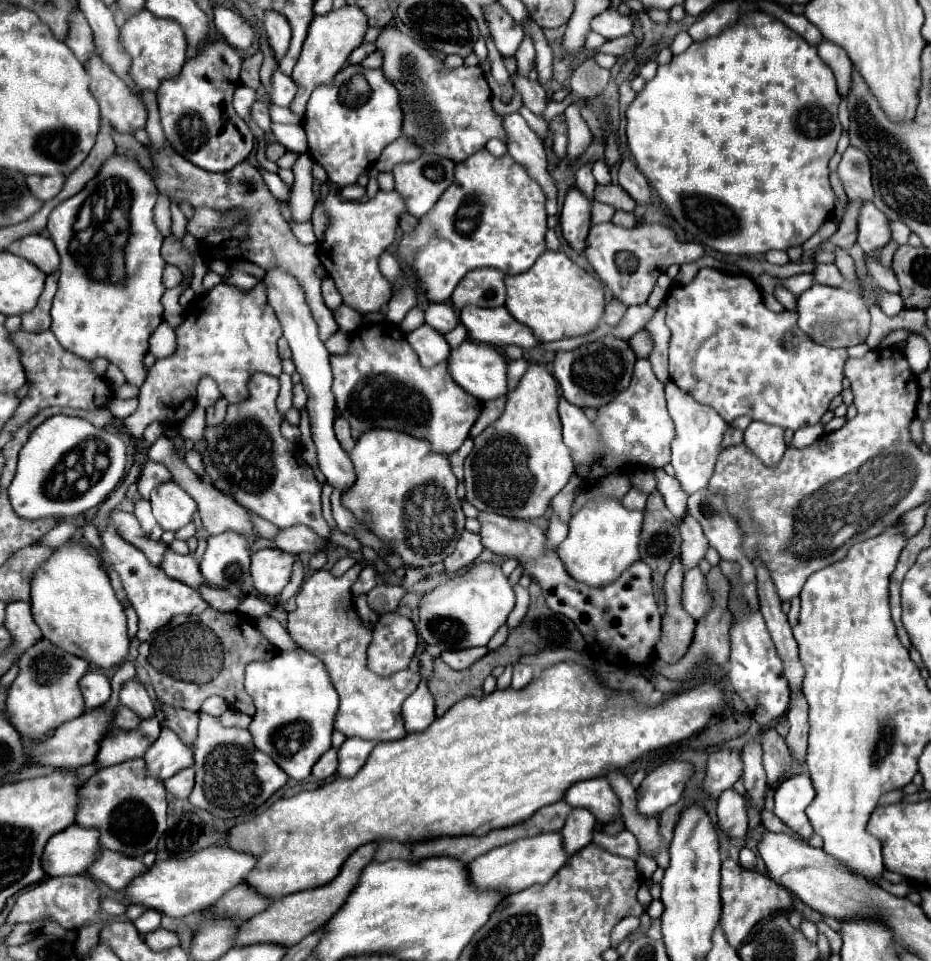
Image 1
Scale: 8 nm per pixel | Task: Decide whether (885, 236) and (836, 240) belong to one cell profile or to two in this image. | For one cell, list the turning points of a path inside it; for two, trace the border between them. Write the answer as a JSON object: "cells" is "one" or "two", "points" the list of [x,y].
{"cells":"two","points":[[856,246],[858,234],[858,211],[861,209],[861,206],[864,206],[864,203]]}

